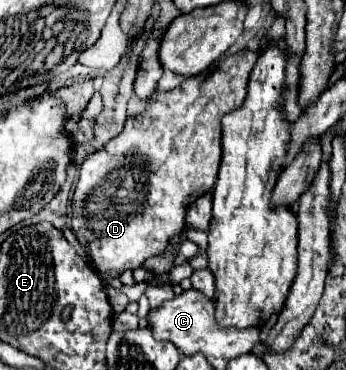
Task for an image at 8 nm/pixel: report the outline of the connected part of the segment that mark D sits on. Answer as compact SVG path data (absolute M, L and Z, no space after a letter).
M260 50L230 54L210 76L202 80L200 86L192 86L192 78L186 78L174 90L156 92L154 100L148 102L142 114L128 118L124 130L116 138L84 160L80 170L80 186L76 186L72 198L72 230L82 248L88 250L90 262L102 278L118 278L124 270L136 270L146 258L162 254L170 238L182 232L184 216L186 224L208 230L212 218L212 194L204 192L214 188L220 168L220 120L224 114L242 104L258 54Z

